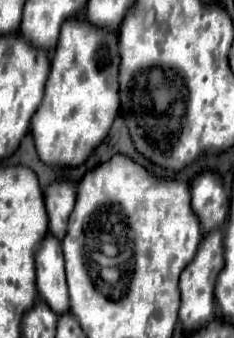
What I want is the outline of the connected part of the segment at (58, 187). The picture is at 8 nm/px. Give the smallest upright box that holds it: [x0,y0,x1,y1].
[45,181,75,241]

